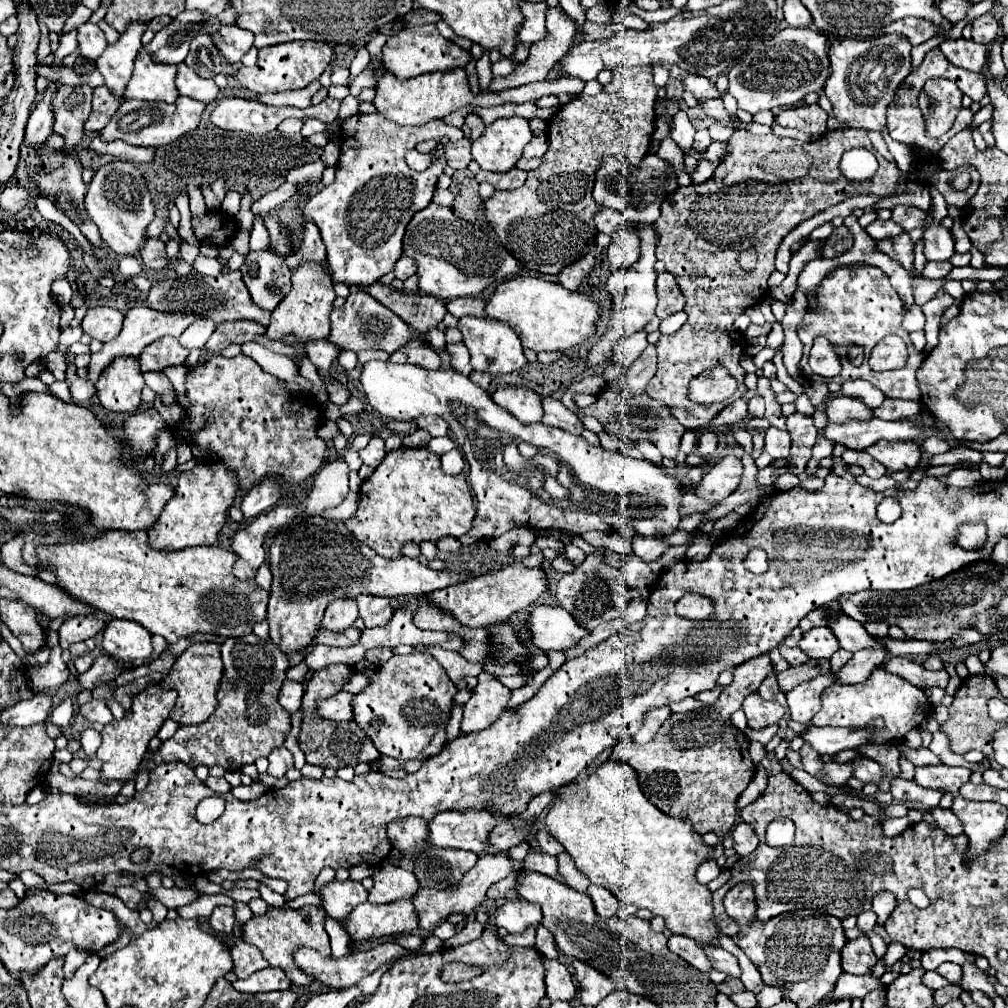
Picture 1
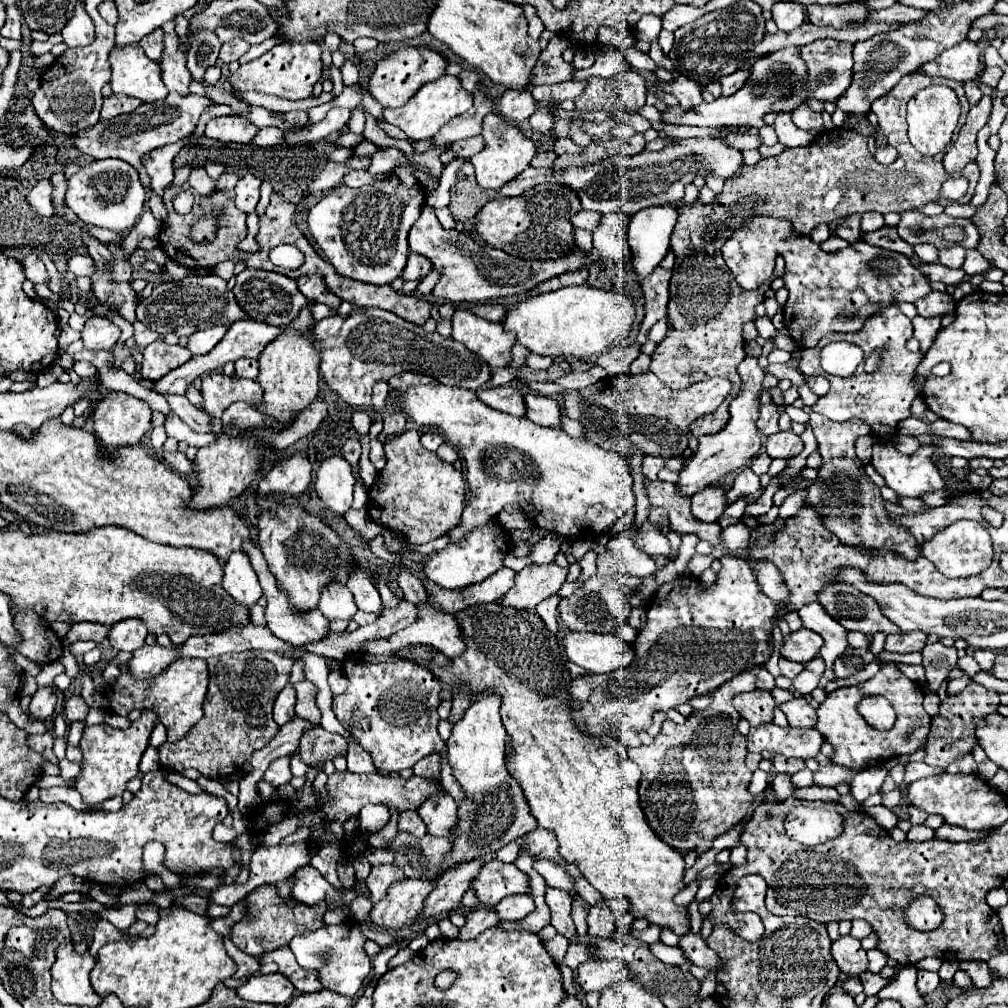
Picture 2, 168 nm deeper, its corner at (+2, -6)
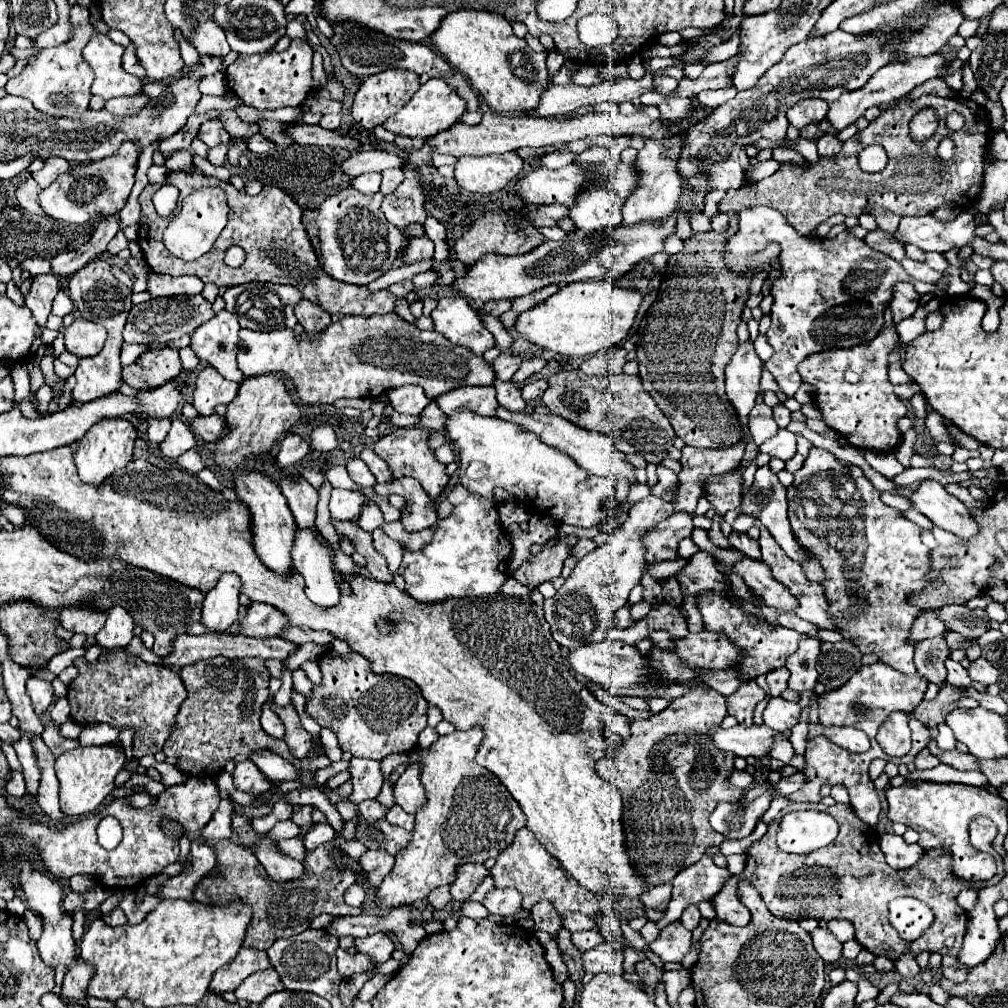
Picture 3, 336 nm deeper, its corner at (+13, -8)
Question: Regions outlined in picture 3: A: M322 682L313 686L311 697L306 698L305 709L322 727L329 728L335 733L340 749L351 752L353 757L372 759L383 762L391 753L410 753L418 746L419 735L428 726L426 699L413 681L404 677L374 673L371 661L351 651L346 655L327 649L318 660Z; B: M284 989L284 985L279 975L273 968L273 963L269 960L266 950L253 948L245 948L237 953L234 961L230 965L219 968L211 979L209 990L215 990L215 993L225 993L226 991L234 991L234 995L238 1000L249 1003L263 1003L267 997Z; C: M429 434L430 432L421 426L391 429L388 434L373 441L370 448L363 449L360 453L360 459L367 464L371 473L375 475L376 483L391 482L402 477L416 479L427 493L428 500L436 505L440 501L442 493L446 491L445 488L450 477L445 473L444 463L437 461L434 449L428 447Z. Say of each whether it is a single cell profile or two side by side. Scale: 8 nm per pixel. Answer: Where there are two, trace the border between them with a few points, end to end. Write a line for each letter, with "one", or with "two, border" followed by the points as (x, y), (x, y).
A: one
B: two, border (272, 968), (254, 972), (234, 992)
C: two, border (371, 446), (372, 450), (386, 464), (393, 479)

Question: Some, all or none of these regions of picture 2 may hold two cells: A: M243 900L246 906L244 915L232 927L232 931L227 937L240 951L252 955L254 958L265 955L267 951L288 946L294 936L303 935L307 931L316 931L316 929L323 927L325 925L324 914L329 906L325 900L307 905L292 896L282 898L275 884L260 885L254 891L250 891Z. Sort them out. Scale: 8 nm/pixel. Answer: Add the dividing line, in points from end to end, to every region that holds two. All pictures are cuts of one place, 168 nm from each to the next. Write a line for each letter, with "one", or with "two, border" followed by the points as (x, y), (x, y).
A: one

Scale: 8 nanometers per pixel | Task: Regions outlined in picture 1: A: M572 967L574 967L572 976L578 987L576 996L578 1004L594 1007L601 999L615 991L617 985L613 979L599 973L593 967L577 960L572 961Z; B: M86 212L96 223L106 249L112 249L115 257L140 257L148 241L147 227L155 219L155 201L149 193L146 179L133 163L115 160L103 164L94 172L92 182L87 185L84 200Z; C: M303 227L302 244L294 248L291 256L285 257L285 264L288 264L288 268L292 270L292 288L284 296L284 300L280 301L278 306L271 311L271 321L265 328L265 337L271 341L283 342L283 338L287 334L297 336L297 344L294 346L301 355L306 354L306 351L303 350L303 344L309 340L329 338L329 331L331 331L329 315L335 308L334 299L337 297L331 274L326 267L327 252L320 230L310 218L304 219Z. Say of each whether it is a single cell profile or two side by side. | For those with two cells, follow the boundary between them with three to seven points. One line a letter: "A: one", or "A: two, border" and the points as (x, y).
A: one
B: one
C: two, border (325, 265), (317, 260), (304, 259), (293, 270)

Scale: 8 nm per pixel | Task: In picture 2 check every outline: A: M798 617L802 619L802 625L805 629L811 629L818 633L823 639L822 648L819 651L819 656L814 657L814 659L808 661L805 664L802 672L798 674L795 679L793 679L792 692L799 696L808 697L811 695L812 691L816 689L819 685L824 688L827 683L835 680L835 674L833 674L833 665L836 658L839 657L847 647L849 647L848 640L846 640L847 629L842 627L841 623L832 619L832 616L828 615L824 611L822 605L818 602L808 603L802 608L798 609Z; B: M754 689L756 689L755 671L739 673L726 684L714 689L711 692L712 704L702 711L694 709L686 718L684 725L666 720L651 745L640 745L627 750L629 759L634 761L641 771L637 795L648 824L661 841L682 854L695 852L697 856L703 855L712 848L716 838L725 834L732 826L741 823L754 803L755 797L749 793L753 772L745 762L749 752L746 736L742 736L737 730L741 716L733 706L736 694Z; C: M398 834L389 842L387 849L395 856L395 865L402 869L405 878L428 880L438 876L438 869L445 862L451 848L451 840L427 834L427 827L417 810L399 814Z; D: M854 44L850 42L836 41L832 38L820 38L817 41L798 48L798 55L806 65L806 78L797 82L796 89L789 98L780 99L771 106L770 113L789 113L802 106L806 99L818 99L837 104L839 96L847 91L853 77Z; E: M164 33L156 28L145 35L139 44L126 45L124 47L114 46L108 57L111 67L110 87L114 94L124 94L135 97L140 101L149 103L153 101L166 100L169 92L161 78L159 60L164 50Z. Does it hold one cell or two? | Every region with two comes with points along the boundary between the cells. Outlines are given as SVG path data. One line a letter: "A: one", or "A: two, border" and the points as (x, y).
A: two, border (818, 657), (824, 663), (820, 684)
B: one
C: two, border (399, 832), (411, 833), (416, 837), (427, 834)
D: one
E: two, border (139, 44), (143, 52), (154, 62), (158, 63)

